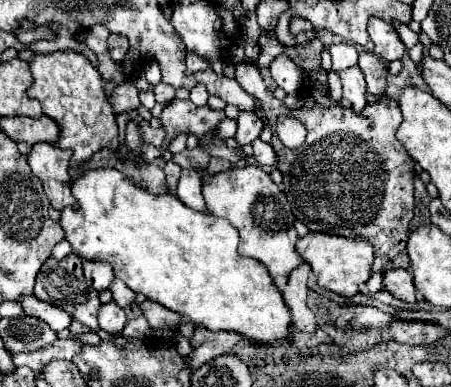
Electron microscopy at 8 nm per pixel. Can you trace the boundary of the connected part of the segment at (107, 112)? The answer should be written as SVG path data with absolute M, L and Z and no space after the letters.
M75 51L39 53L31 61L31 73L35 83L29 87L27 95L39 99L39 103L43 105L43 115L59 125L59 139L55 145L73 151L71 167L85 165L101 149L119 149L115 115L109 101L105 99L99 71L87 61L87 57Z

